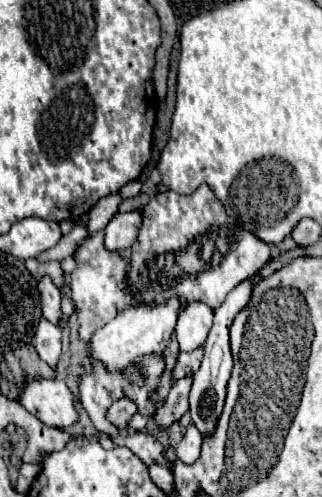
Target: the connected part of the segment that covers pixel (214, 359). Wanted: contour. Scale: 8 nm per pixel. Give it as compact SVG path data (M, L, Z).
M244 280L242 284L238 284L222 302L222 306L218 306L214 310L214 326L208 334L208 340L204 344L204 358L200 364L200 370L194 374L192 380L192 390L190 390L190 416L192 416L192 424L200 430L202 436L212 436L214 428L216 428L216 420L220 418L220 412L224 408L224 400L226 400L226 384L230 380L230 372L232 372L232 352L230 352L230 324L234 320L234 316L248 304L252 294L252 284L250 280Z

